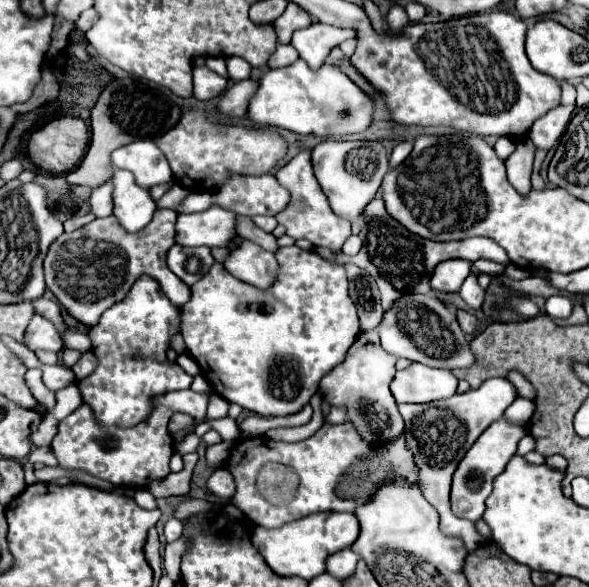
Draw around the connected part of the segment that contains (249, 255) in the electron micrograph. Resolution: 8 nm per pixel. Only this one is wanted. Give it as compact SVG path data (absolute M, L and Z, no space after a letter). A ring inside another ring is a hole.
M242 240L238 248L230 252L228 260L224 262L224 268L238 280L244 280L260 290L266 290L276 280L278 262L272 252L266 252L250 240Z

